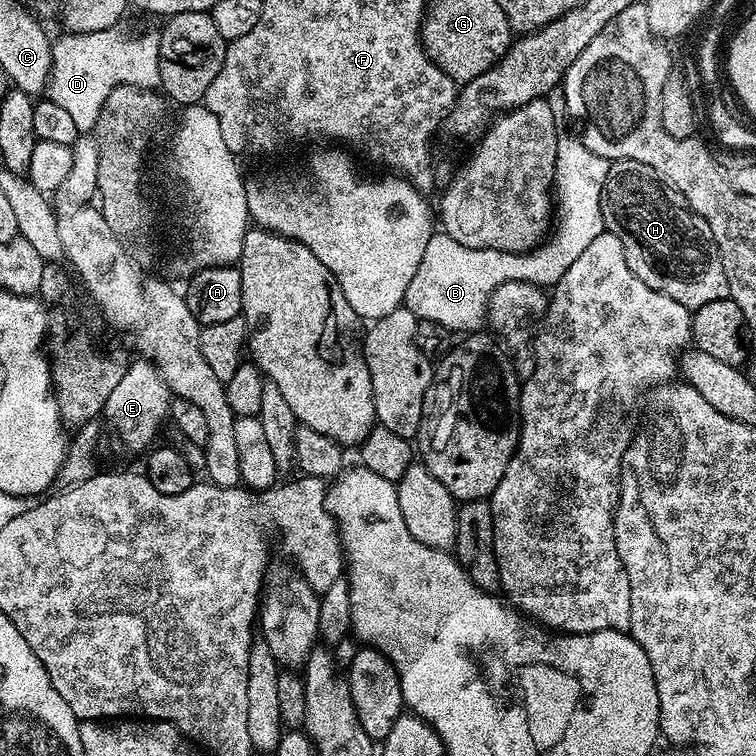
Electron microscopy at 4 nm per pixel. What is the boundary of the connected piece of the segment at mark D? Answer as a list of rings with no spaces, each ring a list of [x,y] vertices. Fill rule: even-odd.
[[[113,30],[111,32],[86,32],[83,34],[64,34],[64,37],[59,41],[58,39],[52,45],[52,74],[48,81],[46,89],[47,99],[58,102],[58,106],[62,106],[74,117],[74,123],[78,125],[78,130],[82,134],[88,134],[93,131],[98,122],[98,114],[102,110],[102,106],[106,102],[106,98],[110,98],[110,92],[115,87],[122,86],[136,86],[138,88],[151,88],[153,90],[160,88],[160,38],[155,31],[144,32],[140,37],[127,36],[126,33],[120,32],[121,30]]]

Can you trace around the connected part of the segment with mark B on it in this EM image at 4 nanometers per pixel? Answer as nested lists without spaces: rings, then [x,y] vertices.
[[[567,134],[558,138],[556,155],[556,182],[554,185],[554,227],[540,247],[530,252],[503,252],[493,248],[471,248],[454,242],[447,232],[433,231],[423,251],[422,262],[406,286],[403,307],[409,308],[421,321],[441,324],[456,332],[467,333],[483,325],[488,311],[488,297],[507,280],[525,280],[537,286],[555,286],[570,270],[571,264],[605,232],[600,199],[606,182],[610,161],[594,154],[583,139]]]

